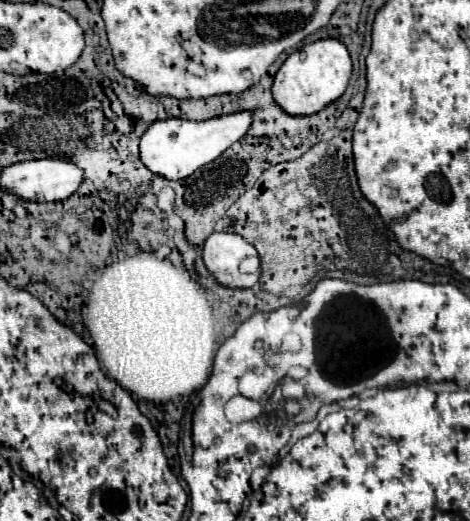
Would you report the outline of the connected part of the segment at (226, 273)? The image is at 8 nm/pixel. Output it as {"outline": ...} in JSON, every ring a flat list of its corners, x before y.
{"outline":[[213,232,203,248,207,270,229,288,251,288,259,282,259,272,243,274,239,270,239,264,249,256,257,256,255,246,233,232]]}

